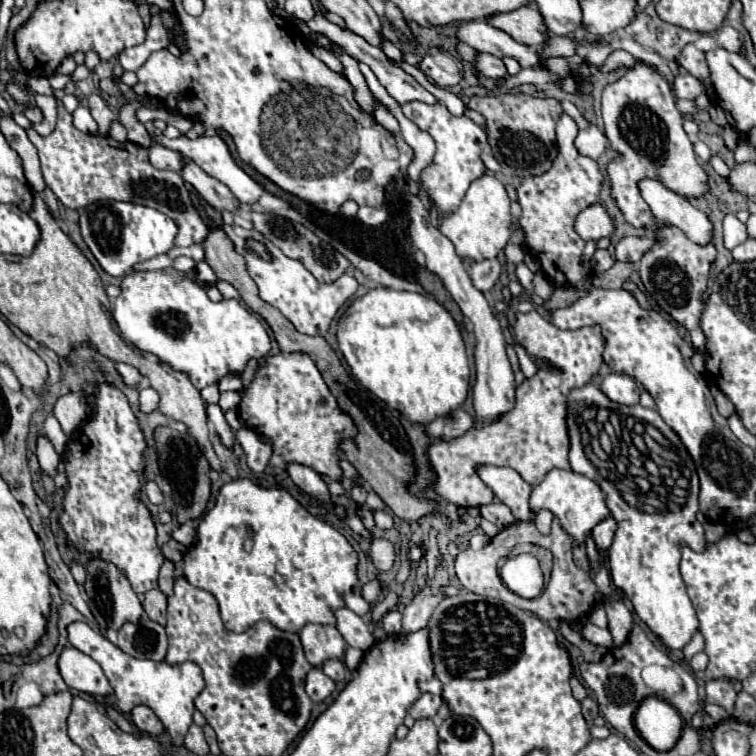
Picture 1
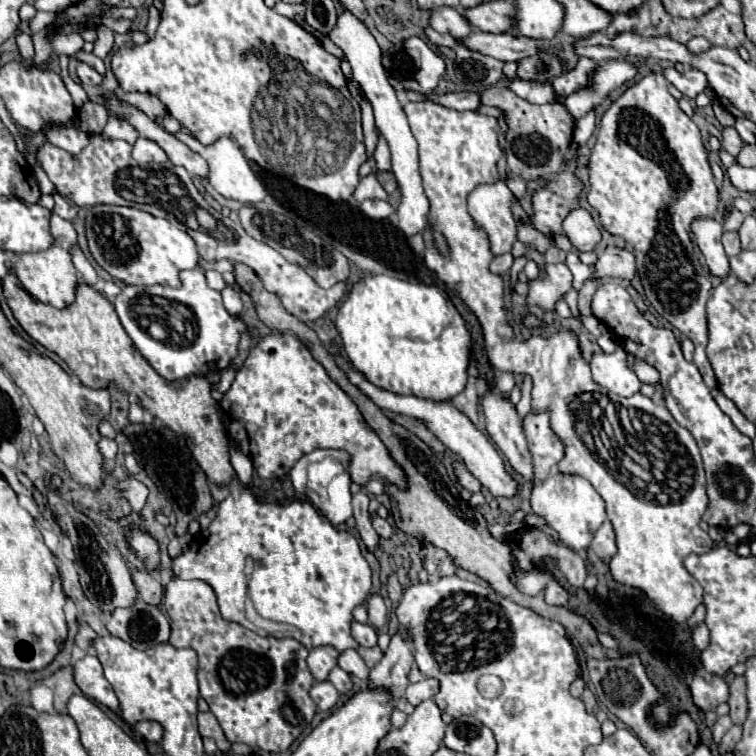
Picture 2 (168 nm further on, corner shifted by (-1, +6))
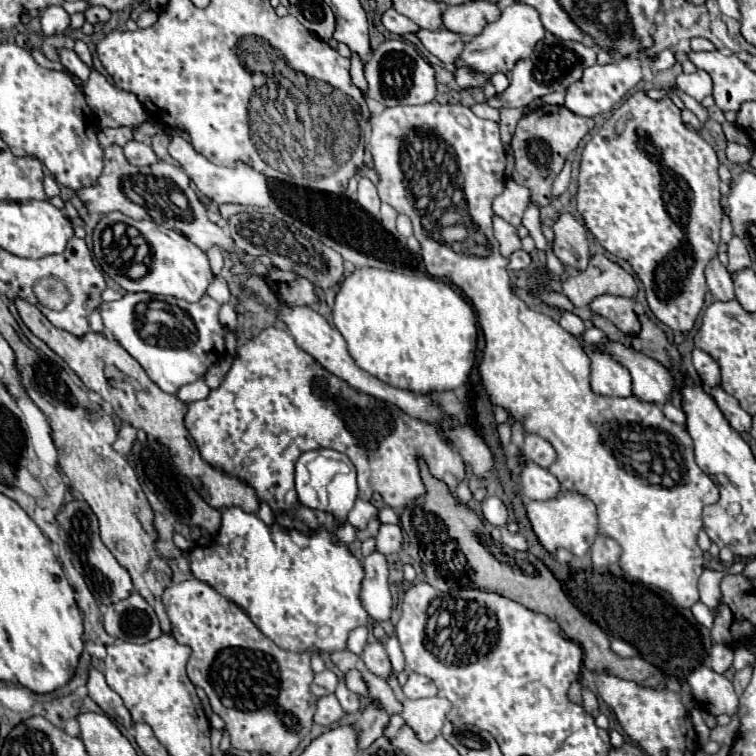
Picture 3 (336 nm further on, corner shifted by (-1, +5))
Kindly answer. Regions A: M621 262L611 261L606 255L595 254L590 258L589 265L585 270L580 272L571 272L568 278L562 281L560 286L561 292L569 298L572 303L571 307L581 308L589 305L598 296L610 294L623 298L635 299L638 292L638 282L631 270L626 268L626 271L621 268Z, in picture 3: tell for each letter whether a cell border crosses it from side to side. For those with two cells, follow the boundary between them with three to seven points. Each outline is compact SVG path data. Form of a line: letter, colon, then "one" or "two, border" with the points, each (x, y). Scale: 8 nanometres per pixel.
A: one

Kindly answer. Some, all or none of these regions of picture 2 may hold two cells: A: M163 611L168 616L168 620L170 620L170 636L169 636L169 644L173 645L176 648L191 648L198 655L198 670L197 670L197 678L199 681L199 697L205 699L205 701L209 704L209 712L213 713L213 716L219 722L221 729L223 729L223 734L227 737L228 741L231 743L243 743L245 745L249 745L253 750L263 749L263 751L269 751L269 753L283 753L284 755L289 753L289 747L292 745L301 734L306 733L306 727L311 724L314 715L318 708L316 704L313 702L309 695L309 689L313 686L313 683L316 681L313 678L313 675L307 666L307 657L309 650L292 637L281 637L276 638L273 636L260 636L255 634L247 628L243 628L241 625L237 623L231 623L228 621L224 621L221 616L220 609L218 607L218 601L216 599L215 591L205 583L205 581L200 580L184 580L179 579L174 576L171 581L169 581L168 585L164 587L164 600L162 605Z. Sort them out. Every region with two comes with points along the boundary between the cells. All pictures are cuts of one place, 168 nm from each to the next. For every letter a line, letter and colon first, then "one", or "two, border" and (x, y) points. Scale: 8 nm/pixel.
A: one

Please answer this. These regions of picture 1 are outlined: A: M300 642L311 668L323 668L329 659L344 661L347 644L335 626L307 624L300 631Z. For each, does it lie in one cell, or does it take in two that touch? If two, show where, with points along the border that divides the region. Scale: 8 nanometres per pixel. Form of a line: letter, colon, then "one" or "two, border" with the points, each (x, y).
A: one

